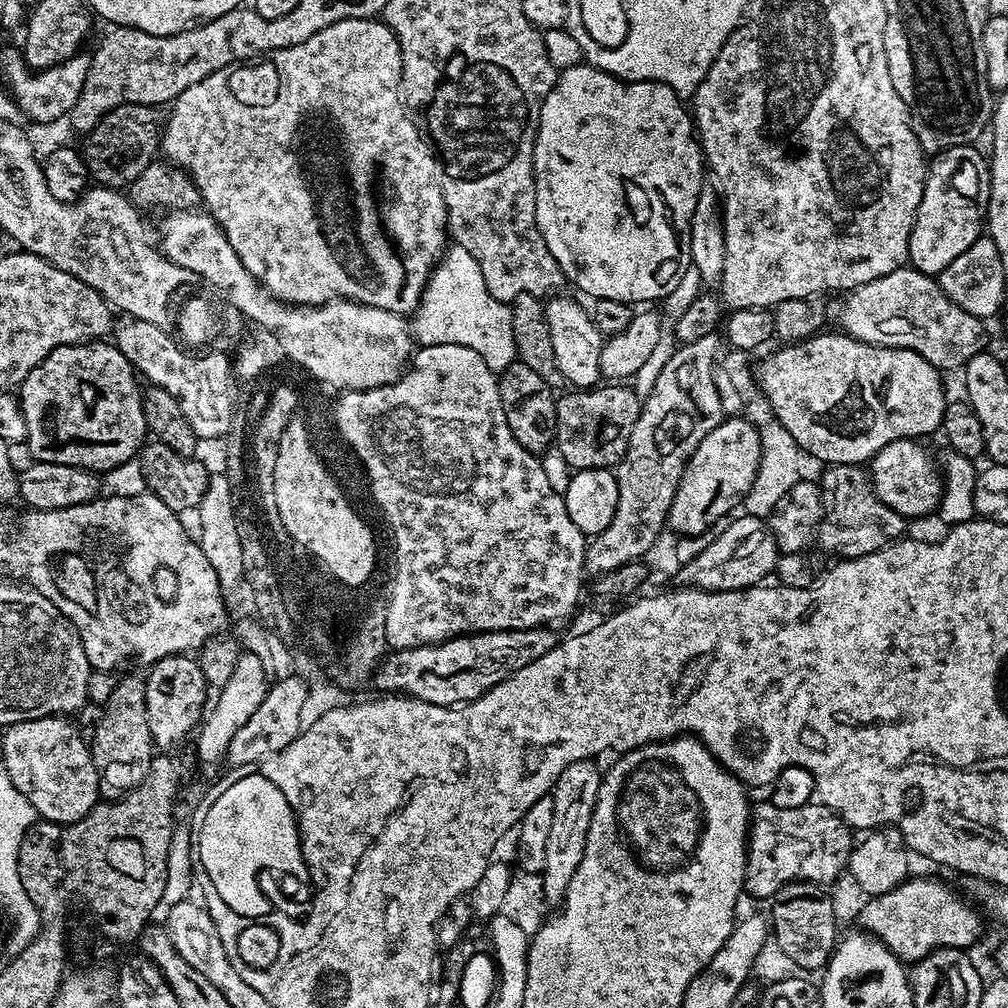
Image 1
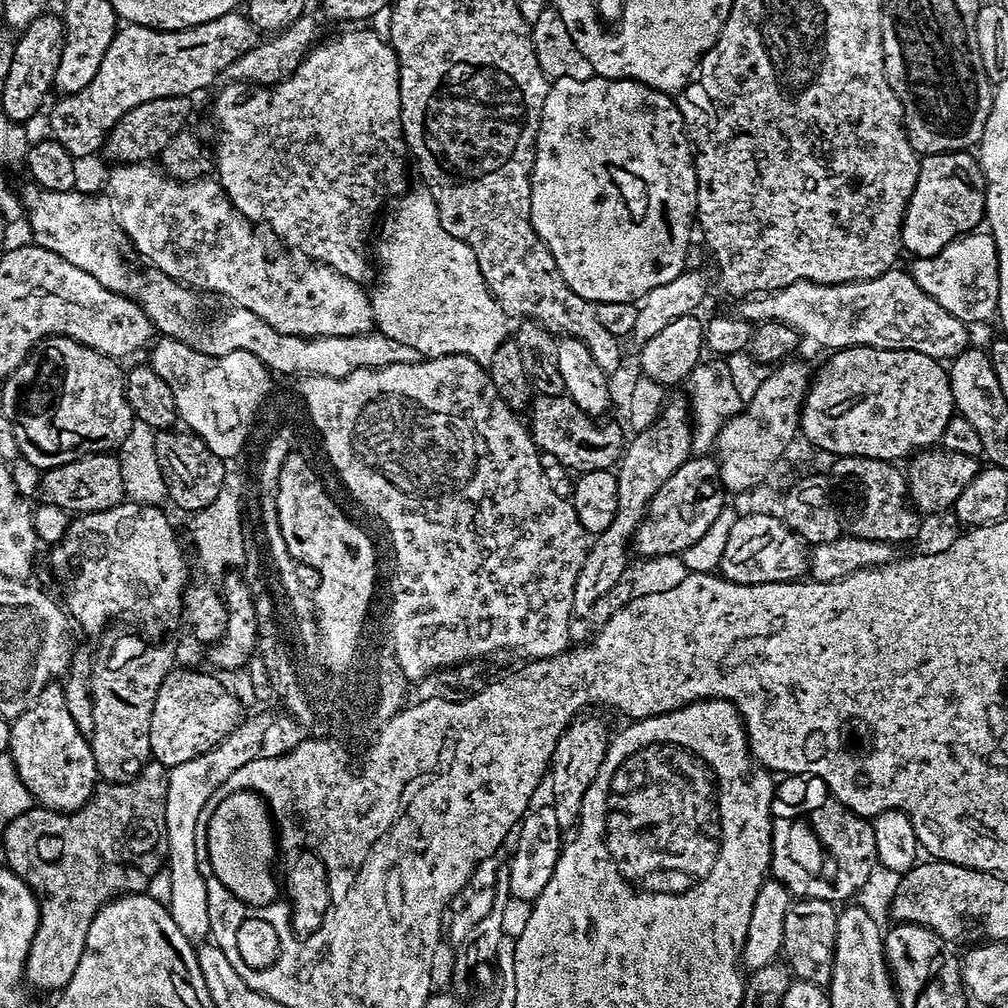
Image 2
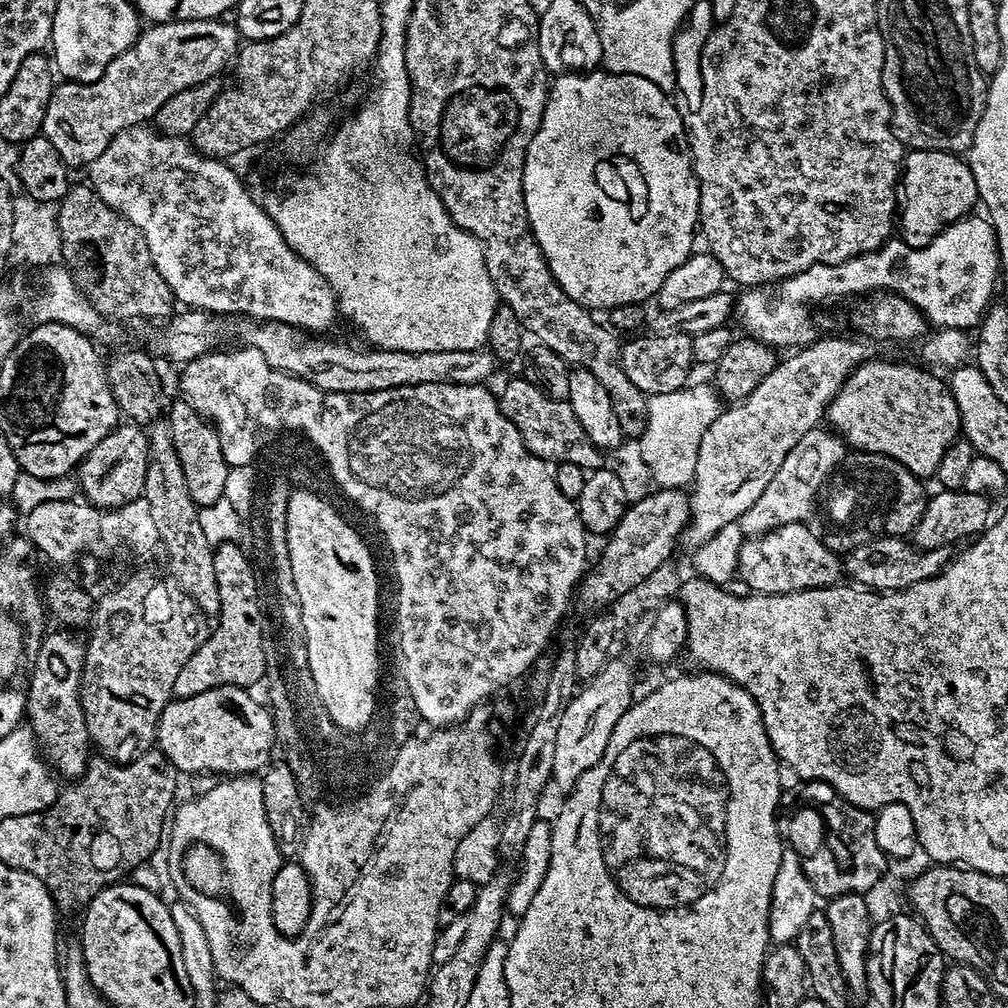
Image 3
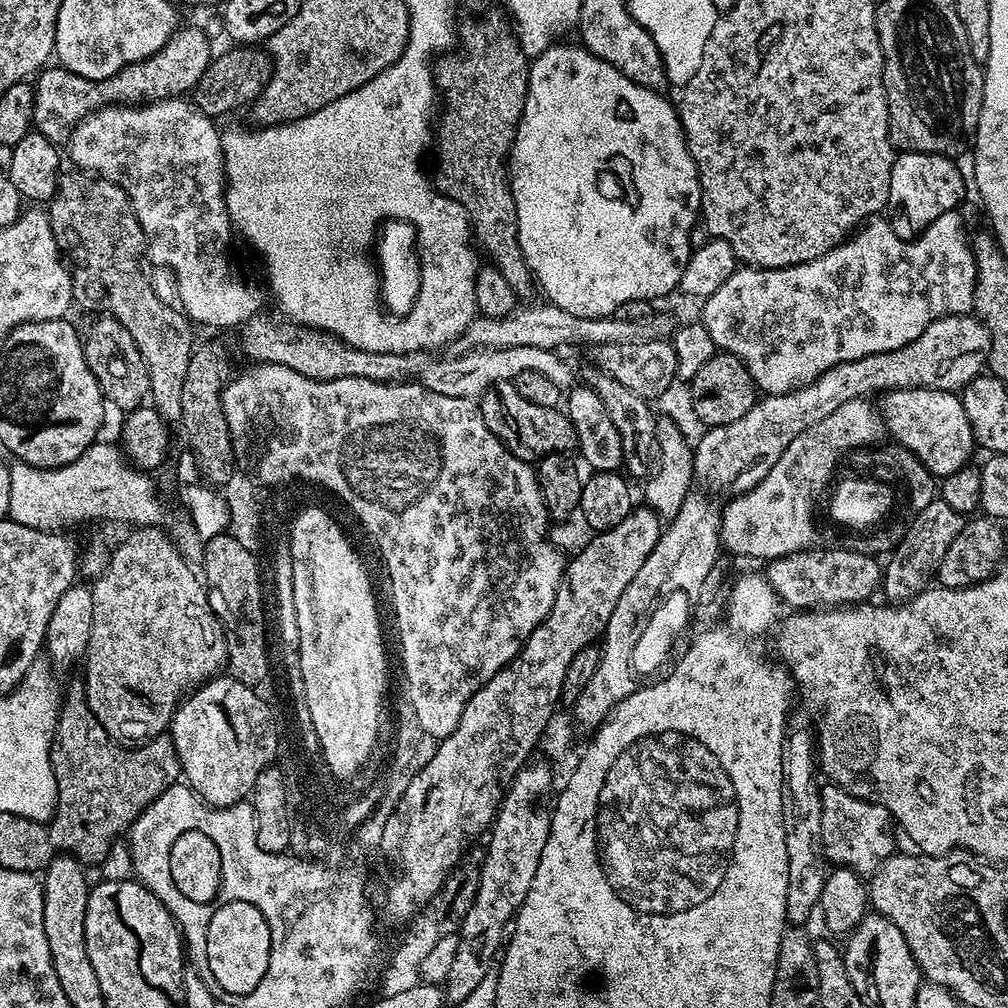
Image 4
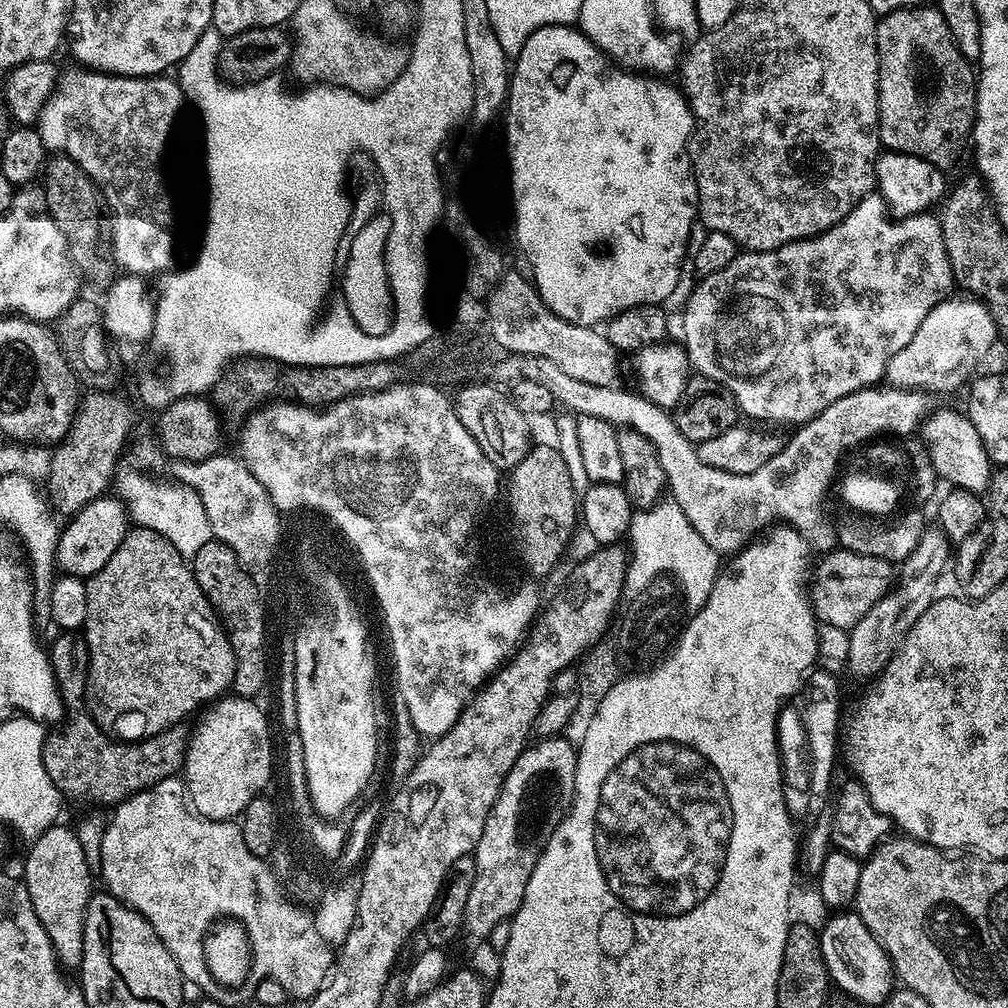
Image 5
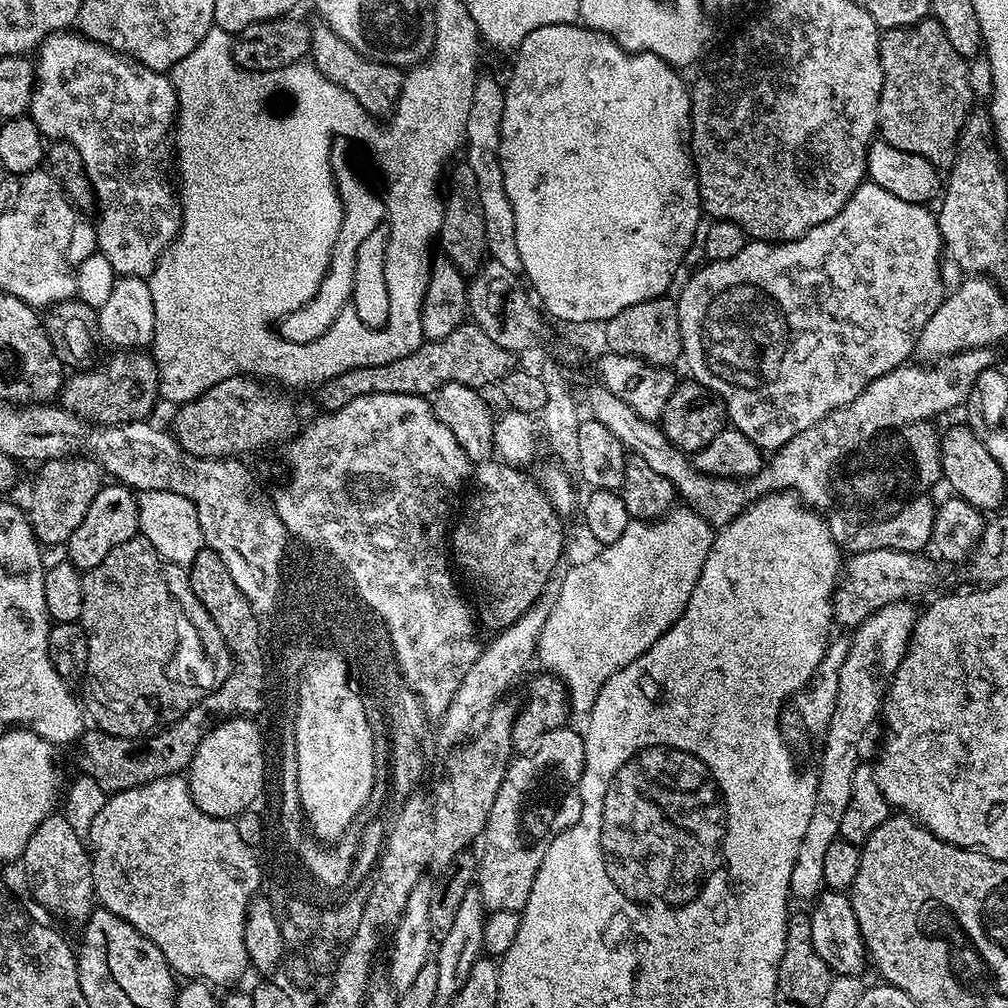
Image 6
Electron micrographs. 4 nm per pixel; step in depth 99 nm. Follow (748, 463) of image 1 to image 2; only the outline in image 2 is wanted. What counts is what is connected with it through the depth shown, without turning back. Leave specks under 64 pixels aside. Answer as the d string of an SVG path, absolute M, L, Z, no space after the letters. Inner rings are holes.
M697 455L689 458L674 474L670 475L653 500L649 503L648 512L644 516L643 522L636 529L634 539L634 552L640 558L647 558L658 555L684 554L687 548L692 548L712 527L716 524L716 519L723 514L724 500L720 497L722 485L718 479L718 464L711 455Z

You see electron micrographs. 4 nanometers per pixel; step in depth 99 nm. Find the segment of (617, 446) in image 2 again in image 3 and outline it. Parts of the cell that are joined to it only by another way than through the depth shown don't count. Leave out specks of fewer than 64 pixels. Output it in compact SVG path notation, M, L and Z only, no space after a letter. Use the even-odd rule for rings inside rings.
M523 378L512 380L504 389L499 389L498 399L506 418L510 418L518 434L522 434L522 442L529 452L549 462L573 464L585 470L595 470L605 463L605 453L586 438L586 430L582 430L582 422L574 418L574 410L567 400L552 400Z

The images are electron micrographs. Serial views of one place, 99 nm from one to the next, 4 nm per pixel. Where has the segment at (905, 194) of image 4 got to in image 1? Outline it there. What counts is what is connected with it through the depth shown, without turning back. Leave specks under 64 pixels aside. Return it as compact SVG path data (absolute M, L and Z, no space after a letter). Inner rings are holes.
M973 145L954 146L931 157L928 174L924 177L922 202L910 234L908 259L911 267L936 278L958 254L966 254L966 250L974 246L986 228L991 185L989 161L978 154Z

